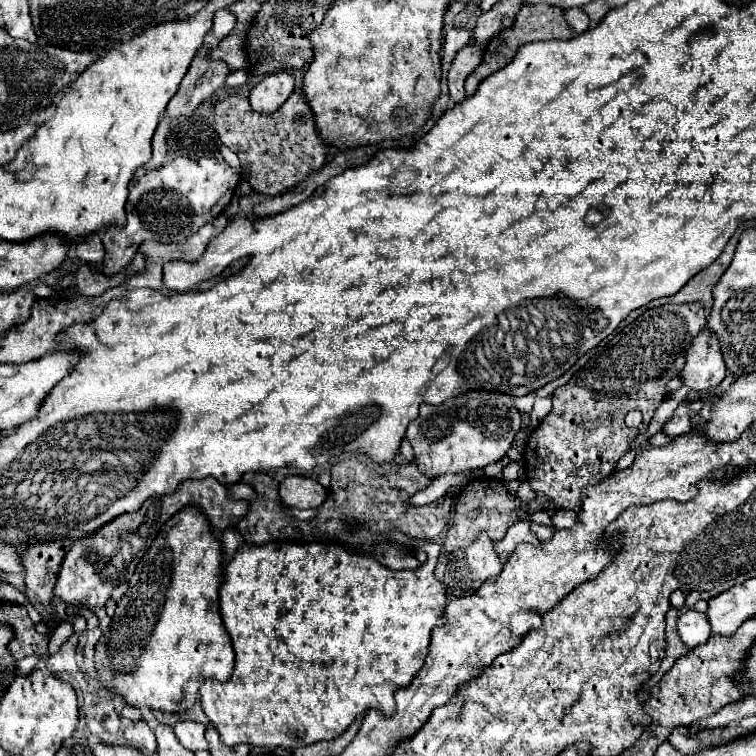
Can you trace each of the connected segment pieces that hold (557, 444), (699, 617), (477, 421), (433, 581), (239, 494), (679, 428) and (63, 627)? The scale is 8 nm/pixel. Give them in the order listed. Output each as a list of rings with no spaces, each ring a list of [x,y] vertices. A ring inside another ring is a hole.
[[[688,303],[688,305],[640,307],[640,309],[632,311],[632,313],[624,319],[624,323],[620,323],[618,329],[616,329],[612,335],[608,335],[608,337],[594,349],[596,355],[592,355],[592,357],[586,361],[586,365],[584,365],[580,371],[576,371],[576,375],[570,379],[570,383],[566,383],[564,387],[558,387],[558,389],[554,391],[554,395],[552,395],[552,411],[546,415],[546,419],[540,423],[540,427],[530,435],[528,447],[524,449],[524,461],[526,461],[524,465],[526,465],[526,477],[528,477],[530,487],[532,487],[534,491],[542,491],[542,493],[554,503],[556,509],[578,511],[578,509],[580,509],[580,491],[582,491],[584,487],[588,487],[588,485],[596,485],[596,481],[600,481],[600,477],[610,475],[610,473],[614,471],[618,459],[626,453],[628,445],[634,441],[634,437],[636,437],[638,433],[642,433],[642,431],[648,427],[648,423],[650,423],[654,411],[658,409],[658,405],[660,405],[662,399],[664,399],[666,383],[668,383],[670,379],[678,377],[680,367],[684,367],[684,353],[690,349],[692,339],[694,339],[694,337],[704,329],[704,325],[706,325],[706,313],[704,313],[704,317],[700,317],[700,309],[704,309],[704,307],[702,307],[702,305],[696,305],[696,303]],[[632,409],[638,409],[638,411],[642,413],[642,427],[638,427],[638,431],[636,431],[636,429],[628,429],[628,427],[624,425],[624,415],[626,415],[628,411],[632,411]]]
[[[688,609],[688,611],[680,613],[678,621],[676,621],[676,629],[678,629],[680,641],[688,649],[694,649],[710,639],[708,619],[704,617],[704,613],[698,613],[696,609]]]
[[[472,391],[442,405],[422,405],[420,415],[408,425],[406,437],[414,449],[418,469],[424,477],[466,473],[496,463],[512,447],[520,431],[520,411],[504,393]]]
[[[397,529],[388,531],[388,535],[394,542],[406,546],[407,548],[417,548],[427,553],[428,559],[424,565],[420,565],[416,571],[392,571],[378,563],[372,557],[364,555],[350,555],[348,551],[340,545],[332,544],[325,546],[322,543],[302,543],[290,541],[272,541],[264,545],[240,545],[234,559],[226,565],[224,571],[224,581],[220,587],[220,615],[224,621],[224,627],[232,639],[232,647],[236,653],[236,667],[232,677],[226,683],[220,683],[216,679],[208,679],[200,687],[200,703],[210,719],[210,723],[216,727],[220,733],[220,741],[228,747],[248,743],[254,747],[266,747],[266,749],[298,749],[312,745],[316,741],[330,741],[340,737],[358,715],[364,715],[370,709],[378,709],[382,715],[392,717],[396,705],[394,705],[394,693],[402,687],[408,687],[416,673],[422,669],[424,659],[428,655],[428,645],[430,645],[430,633],[434,627],[444,625],[444,607],[448,603],[446,599],[446,589],[444,585],[434,577],[434,567],[440,555],[440,545],[434,541],[412,538],[401,533]]]
[[[236,483],[236,485],[230,487],[230,495],[234,499],[246,499],[246,501],[250,501],[254,497],[254,489],[248,487],[246,483]]]
[[[680,403],[678,409],[674,411],[674,415],[668,419],[668,423],[662,427],[662,433],[666,433],[668,437],[676,437],[676,435],[684,435],[692,429],[690,423],[690,405],[688,403]]]
[[[61,622],[50,636],[48,645],[49,655],[53,655],[58,652],[61,645],[73,634],[72,622]]]

